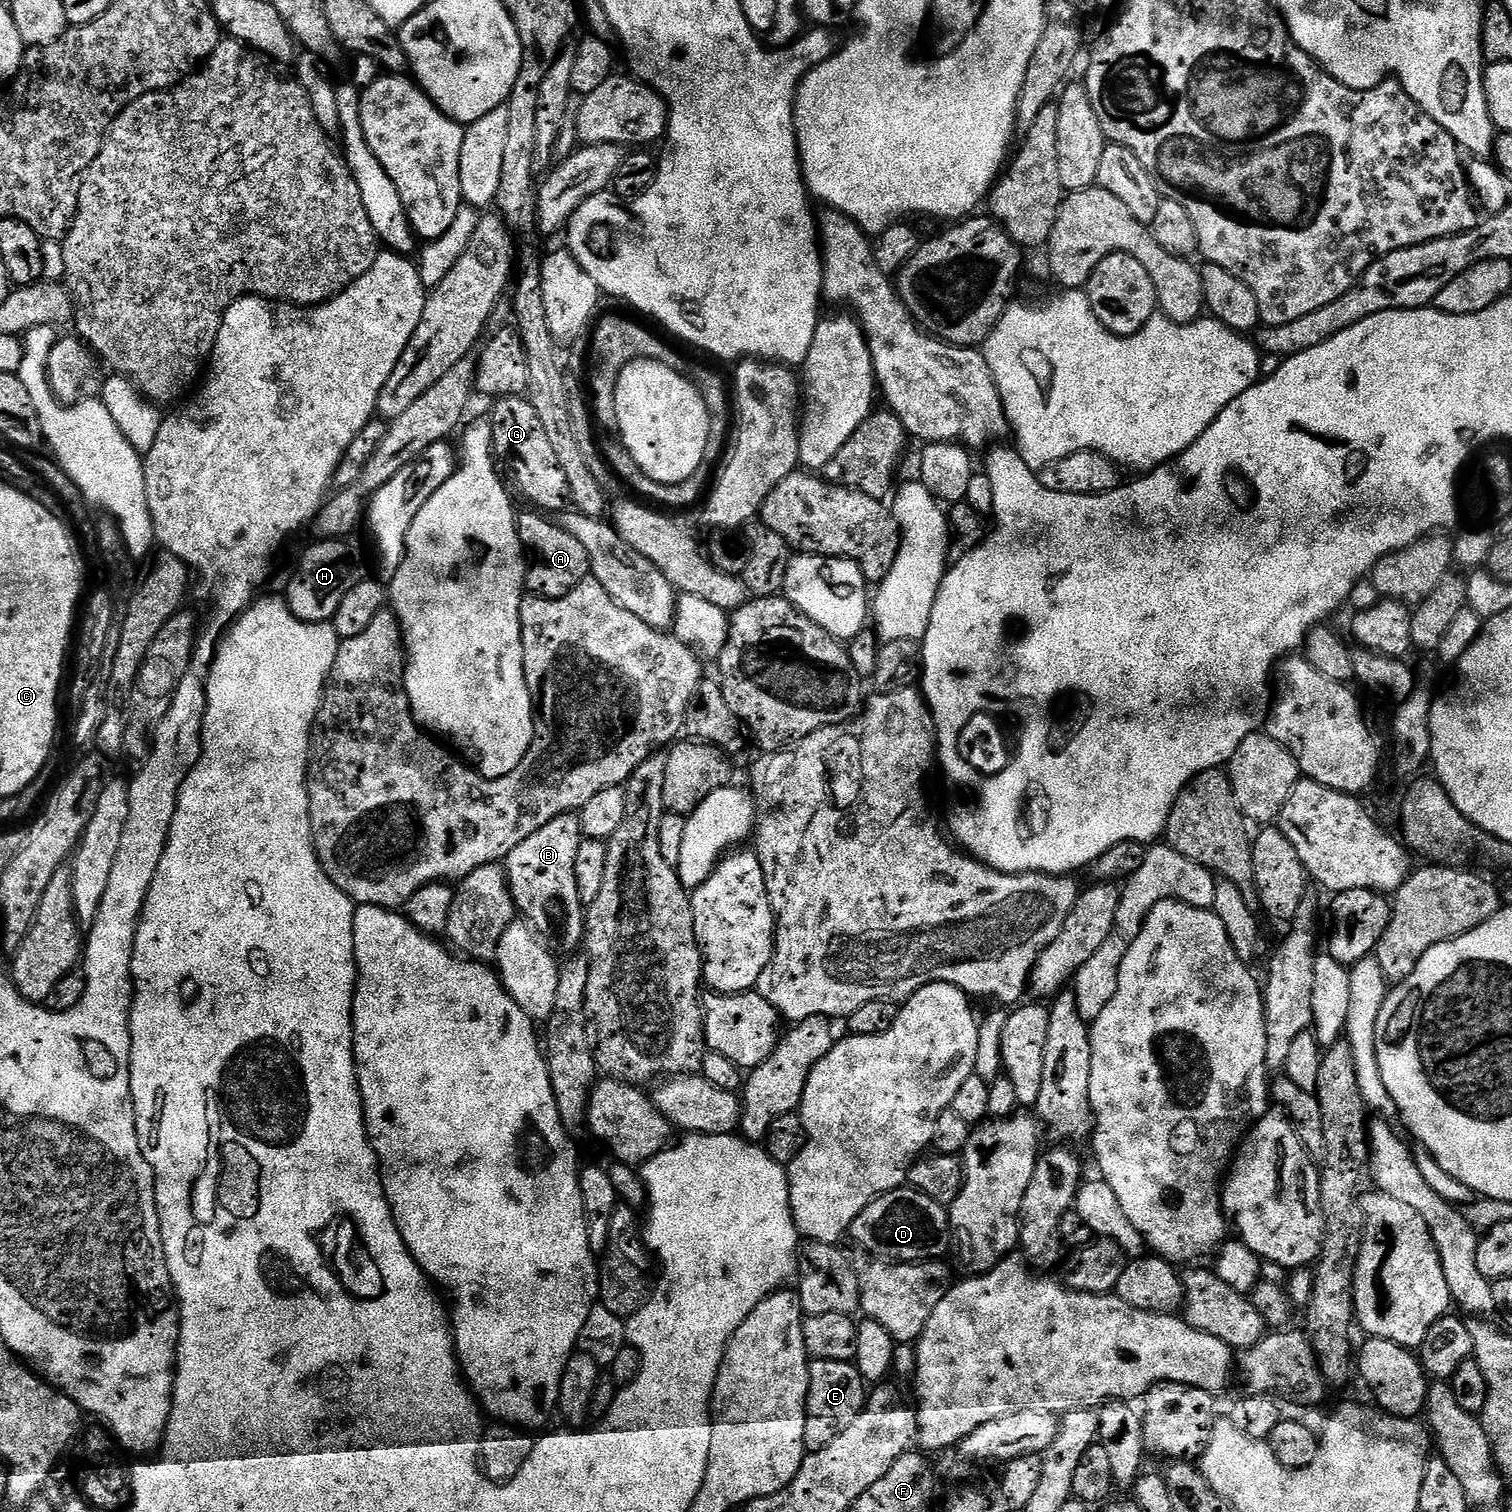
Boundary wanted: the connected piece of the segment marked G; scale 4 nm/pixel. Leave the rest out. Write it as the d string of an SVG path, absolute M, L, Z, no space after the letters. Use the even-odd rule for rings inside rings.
M505 396L493 404L496 405L492 408L492 416L490 415L492 451L498 457L499 463L508 467L517 490L532 503L529 505L548 514L563 513L570 504L568 483L554 458L554 448L546 438L546 430L542 430L542 422L534 406L524 396Z

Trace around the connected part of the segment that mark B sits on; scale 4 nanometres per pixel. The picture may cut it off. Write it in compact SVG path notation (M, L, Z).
M579 815L559 816L542 830L534 830L526 842L518 842L503 861L502 867L515 911L537 933L549 936L566 951L581 947L584 939L585 909L582 907L575 886L574 860L582 841Z

